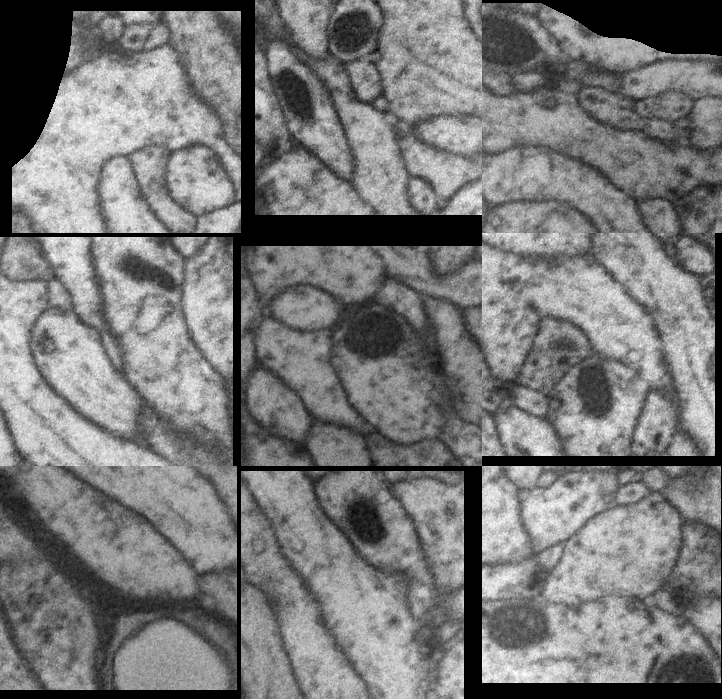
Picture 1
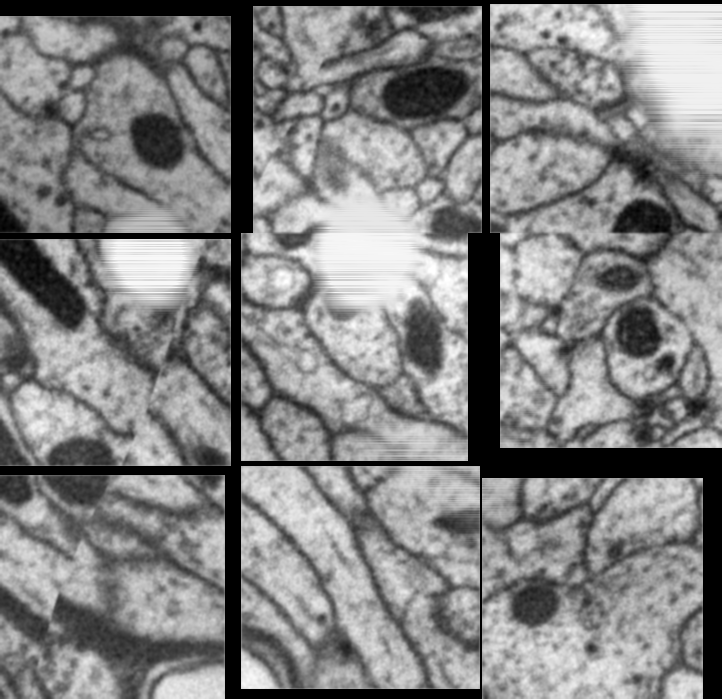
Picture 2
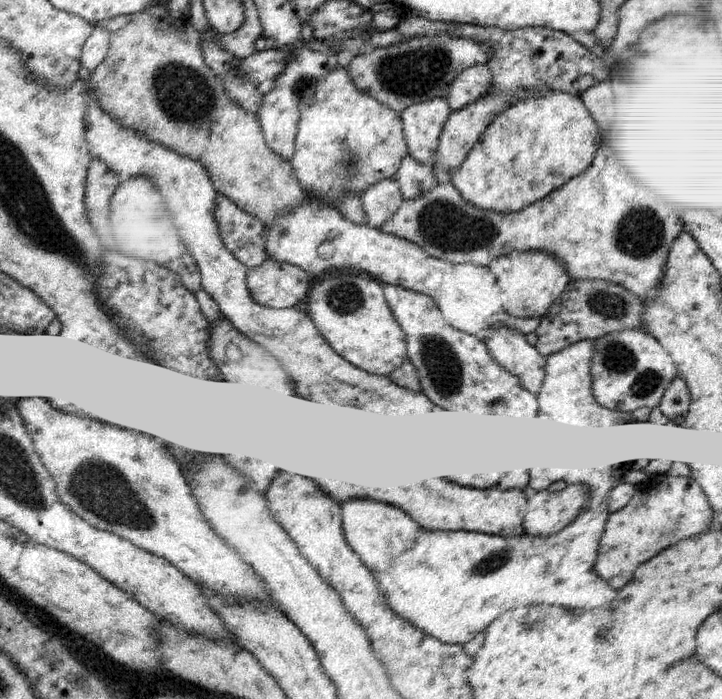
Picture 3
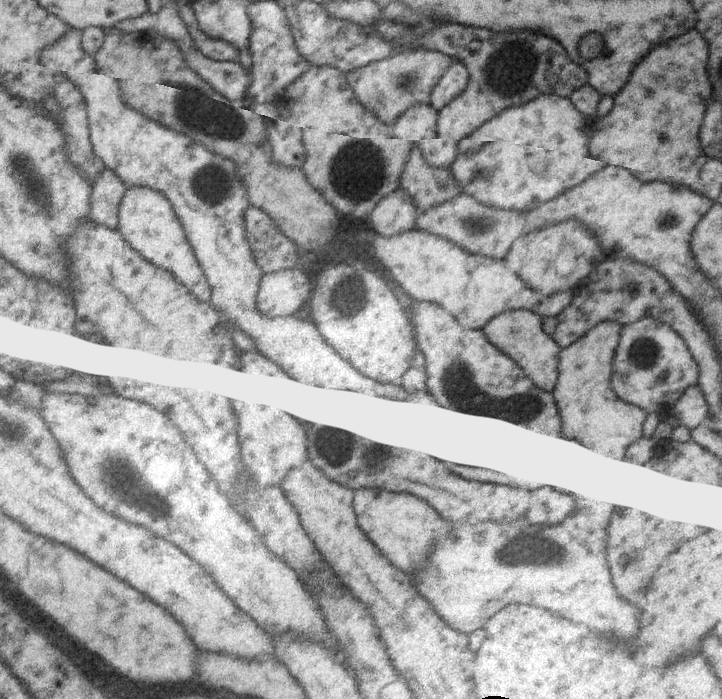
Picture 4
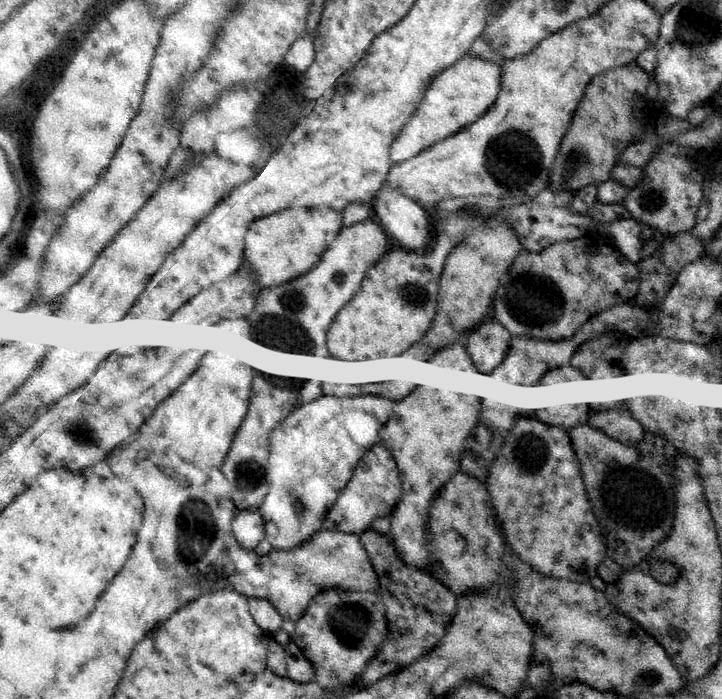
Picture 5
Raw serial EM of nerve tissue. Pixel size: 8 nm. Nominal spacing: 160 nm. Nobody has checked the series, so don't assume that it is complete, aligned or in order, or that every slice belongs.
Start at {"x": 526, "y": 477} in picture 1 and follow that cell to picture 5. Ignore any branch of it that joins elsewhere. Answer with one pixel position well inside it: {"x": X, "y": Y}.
{"x": 35, "y": 693}

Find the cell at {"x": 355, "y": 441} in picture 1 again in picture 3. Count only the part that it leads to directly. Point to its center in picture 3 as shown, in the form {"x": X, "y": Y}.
{"x": 378, "y": 532}

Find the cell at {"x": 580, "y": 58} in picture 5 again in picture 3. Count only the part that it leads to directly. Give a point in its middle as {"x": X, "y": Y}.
{"x": 354, "y": 398}

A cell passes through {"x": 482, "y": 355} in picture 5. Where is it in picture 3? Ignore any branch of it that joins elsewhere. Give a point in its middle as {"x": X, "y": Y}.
{"x": 379, "y": 203}

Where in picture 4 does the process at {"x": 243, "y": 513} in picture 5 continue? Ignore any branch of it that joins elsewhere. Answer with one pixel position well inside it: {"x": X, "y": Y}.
{"x": 547, "y": 508}

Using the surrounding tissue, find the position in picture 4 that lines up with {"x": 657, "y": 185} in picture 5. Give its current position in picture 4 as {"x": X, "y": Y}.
{"x": 220, "y": 35}

